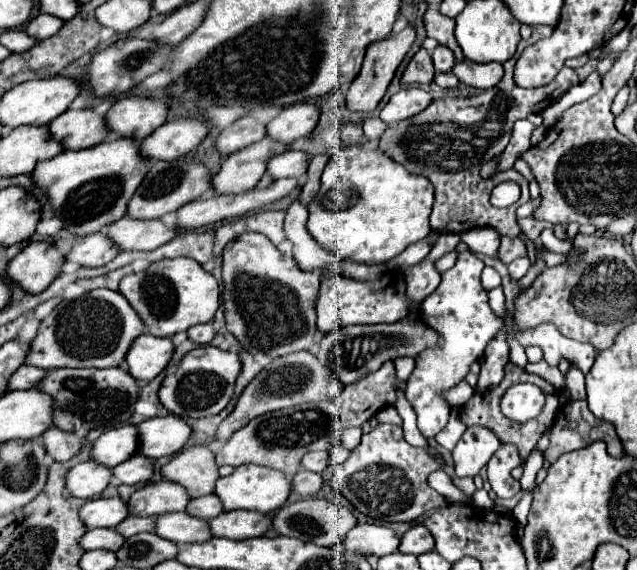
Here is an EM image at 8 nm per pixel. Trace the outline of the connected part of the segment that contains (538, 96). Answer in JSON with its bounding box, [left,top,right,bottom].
[377,57,579,238]

